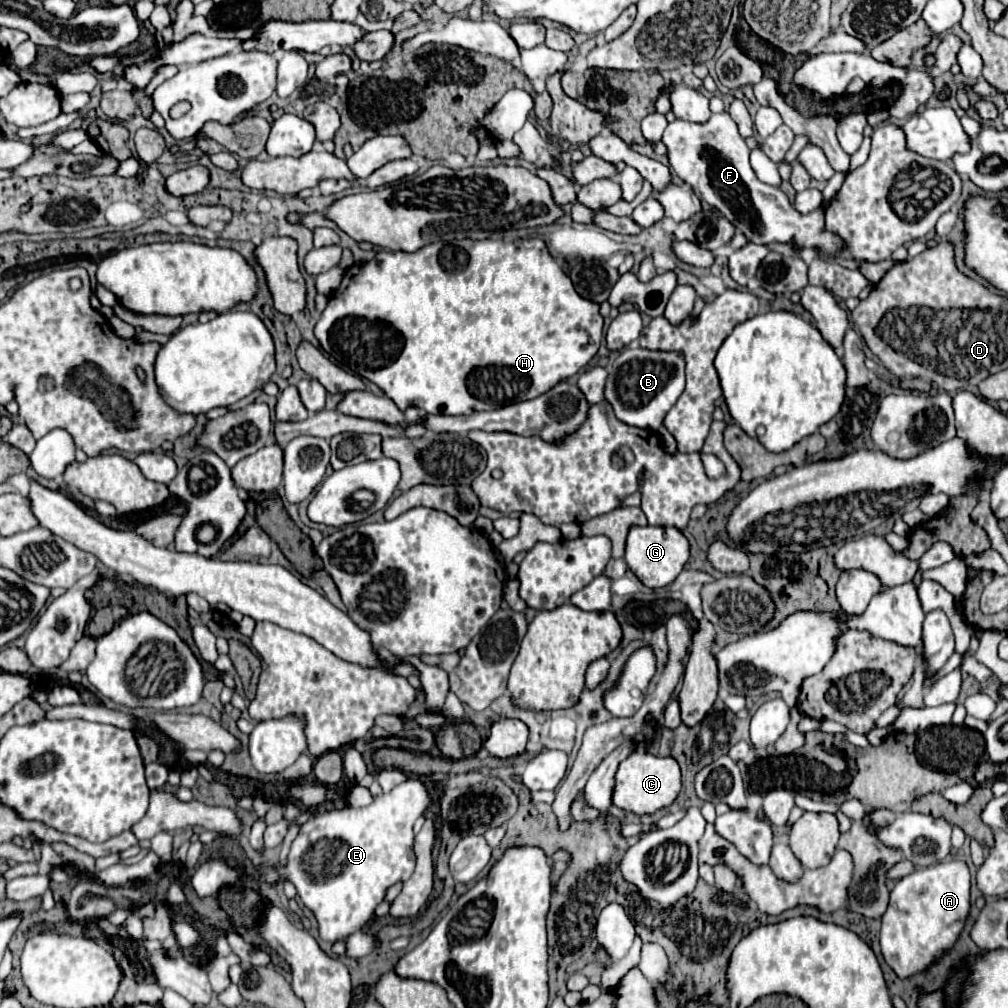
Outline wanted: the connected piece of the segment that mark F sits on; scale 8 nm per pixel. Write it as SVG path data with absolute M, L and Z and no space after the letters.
M716 113L704 125L674 119L672 123L668 123L662 141L668 147L668 159L676 175L692 189L700 191L702 199L718 209L728 221L732 221L736 229L748 237L748 241L762 245L796 241L800 249L810 247L836 253L840 251L840 237L824 231L822 209L800 215L778 187L766 185L756 177L748 161L750 149L740 137L730 113Z

